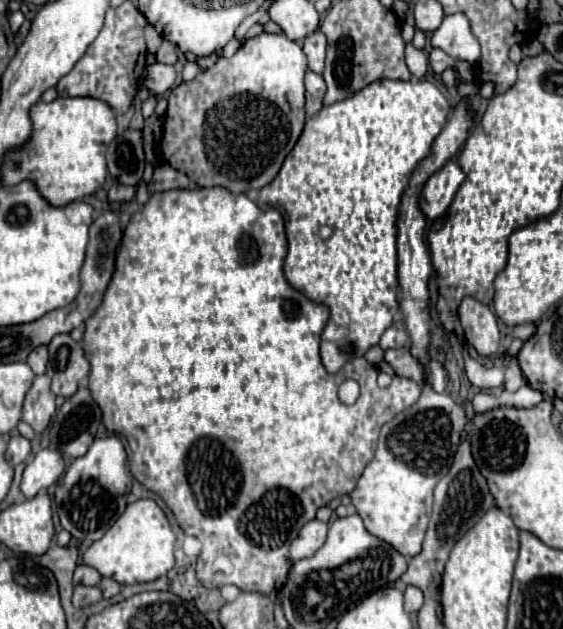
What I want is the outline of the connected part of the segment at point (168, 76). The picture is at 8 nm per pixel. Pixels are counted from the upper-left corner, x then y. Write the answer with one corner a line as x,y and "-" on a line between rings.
153,63
151,67
147,67
147,75
145,75
145,87
155,95
163,95
175,81
175,69
173,65
163,65
163,63

